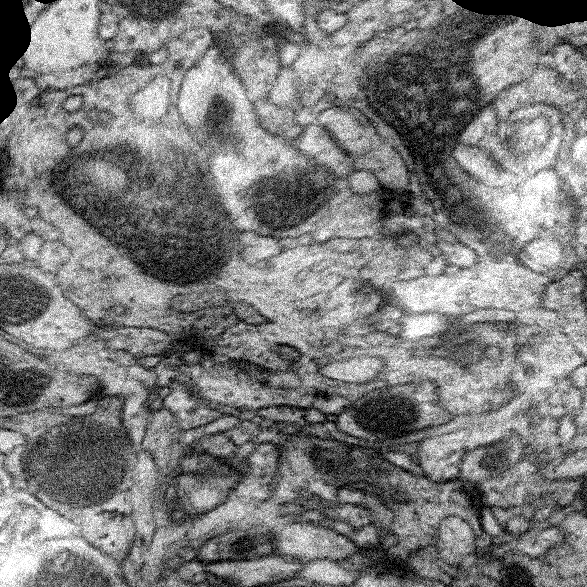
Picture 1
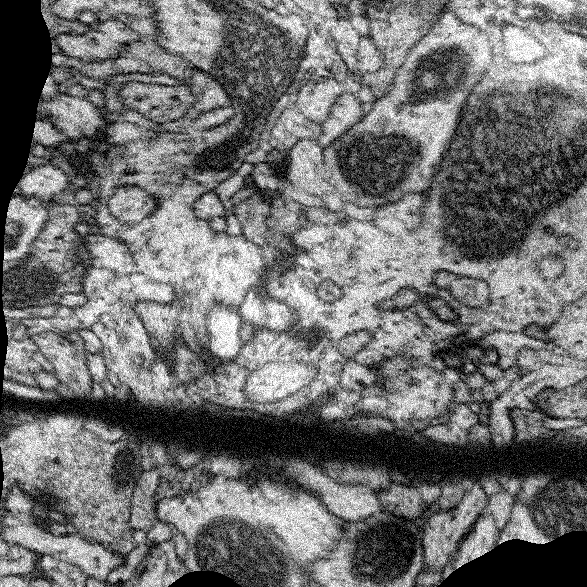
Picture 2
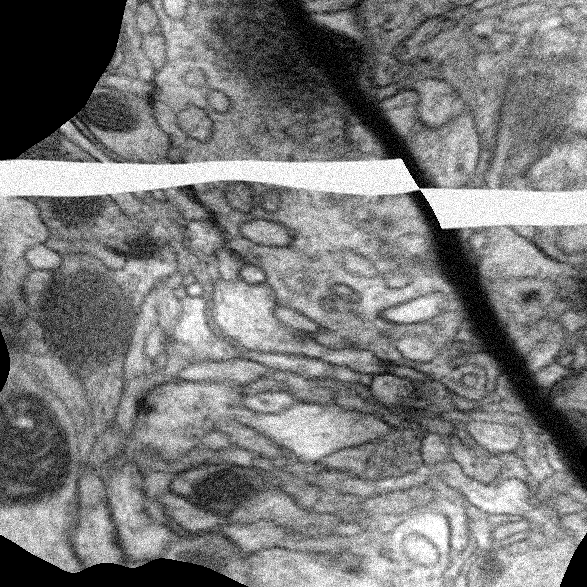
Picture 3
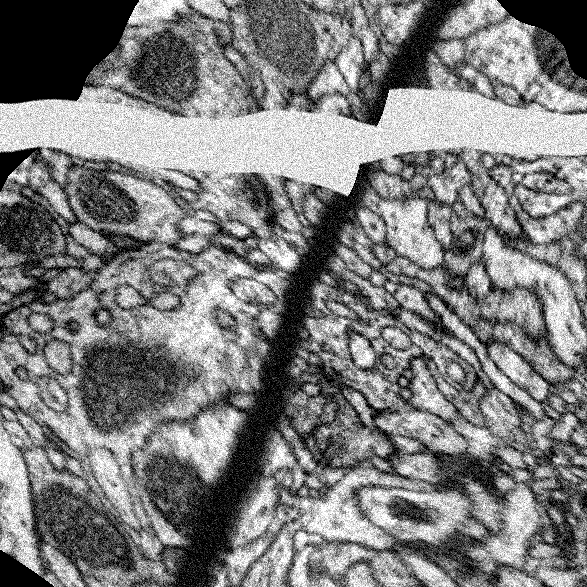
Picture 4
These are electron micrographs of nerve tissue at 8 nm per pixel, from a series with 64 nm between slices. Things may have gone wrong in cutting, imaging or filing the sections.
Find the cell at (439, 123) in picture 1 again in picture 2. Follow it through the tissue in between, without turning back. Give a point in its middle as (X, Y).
(258, 58)

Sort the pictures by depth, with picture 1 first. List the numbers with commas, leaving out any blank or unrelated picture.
1, 2, 3, 4

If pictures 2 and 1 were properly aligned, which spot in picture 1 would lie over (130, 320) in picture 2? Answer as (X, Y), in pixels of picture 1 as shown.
(542, 341)

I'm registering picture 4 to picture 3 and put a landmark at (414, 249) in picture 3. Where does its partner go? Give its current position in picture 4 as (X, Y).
(301, 368)

